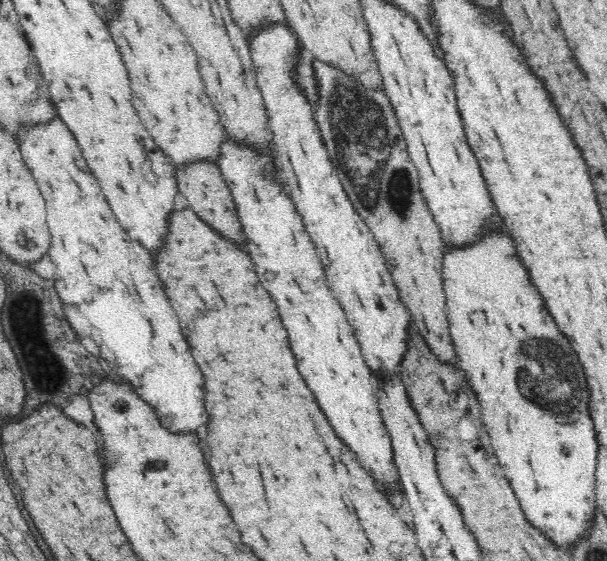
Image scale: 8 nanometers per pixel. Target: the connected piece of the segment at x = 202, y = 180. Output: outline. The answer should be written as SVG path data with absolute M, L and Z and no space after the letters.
M202 162L202 164L192 164L188 168L178 168L176 170L176 178L178 178L178 188L184 194L184 198L188 200L190 208L216 232L220 232L224 238L236 242L240 246L240 250L244 250L244 234L242 234L242 224L236 212L236 205L232 199L230 187L226 184L225 178L214 162Z

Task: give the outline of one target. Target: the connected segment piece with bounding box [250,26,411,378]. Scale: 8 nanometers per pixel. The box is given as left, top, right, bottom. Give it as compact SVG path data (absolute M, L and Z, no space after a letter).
M282 26L262 30L250 40L250 52L258 72L258 88L264 96L268 115L270 147L274 166L278 168L278 180L284 184L284 192L291 197L315 244L327 282L334 298L346 313L364 362L377 378L400 375L399 367L406 354L411 316L399 298L400 293L388 269L388 261L368 225L353 207L329 159L312 104L304 100L292 82L294 64L298 60L296 50L298 36Z

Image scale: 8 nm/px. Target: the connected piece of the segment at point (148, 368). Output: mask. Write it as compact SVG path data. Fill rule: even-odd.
M56 118L48 126L34 126L26 132L22 130L20 150L46 200L48 228L52 234L50 256L56 264L54 276L64 286L56 288L56 292L64 304L66 320L78 336L90 336L100 346L100 356L106 362L114 362L108 364L108 368L112 368L116 376L132 384L134 392L156 410L160 424L168 432L198 432L210 420L204 408L204 376L196 366L190 354L190 346L180 332L176 312L166 298L162 282L158 280L156 270L150 266L150 256L138 246L138 242L130 240L130 236L114 218L114 212L110 210L96 178L86 166L86 160L72 132L66 130L66 124L60 118Z

